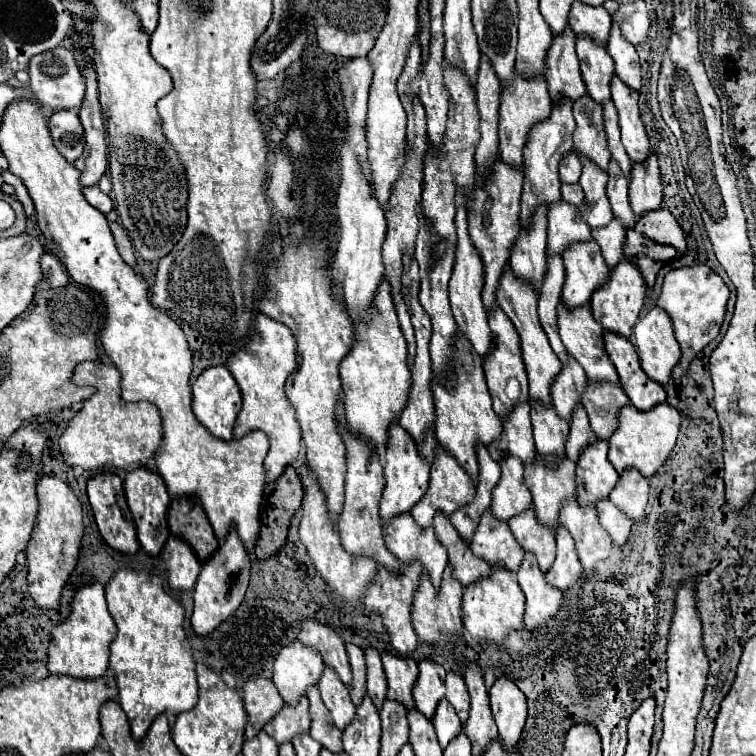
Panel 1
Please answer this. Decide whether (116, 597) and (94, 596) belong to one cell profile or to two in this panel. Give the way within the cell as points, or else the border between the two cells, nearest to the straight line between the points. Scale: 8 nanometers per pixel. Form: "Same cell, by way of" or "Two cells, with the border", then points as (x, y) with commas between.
Two cells, with the border (104, 585), (108, 611), (111, 613), (117, 627), (116, 638), (110, 645), (109, 672)

